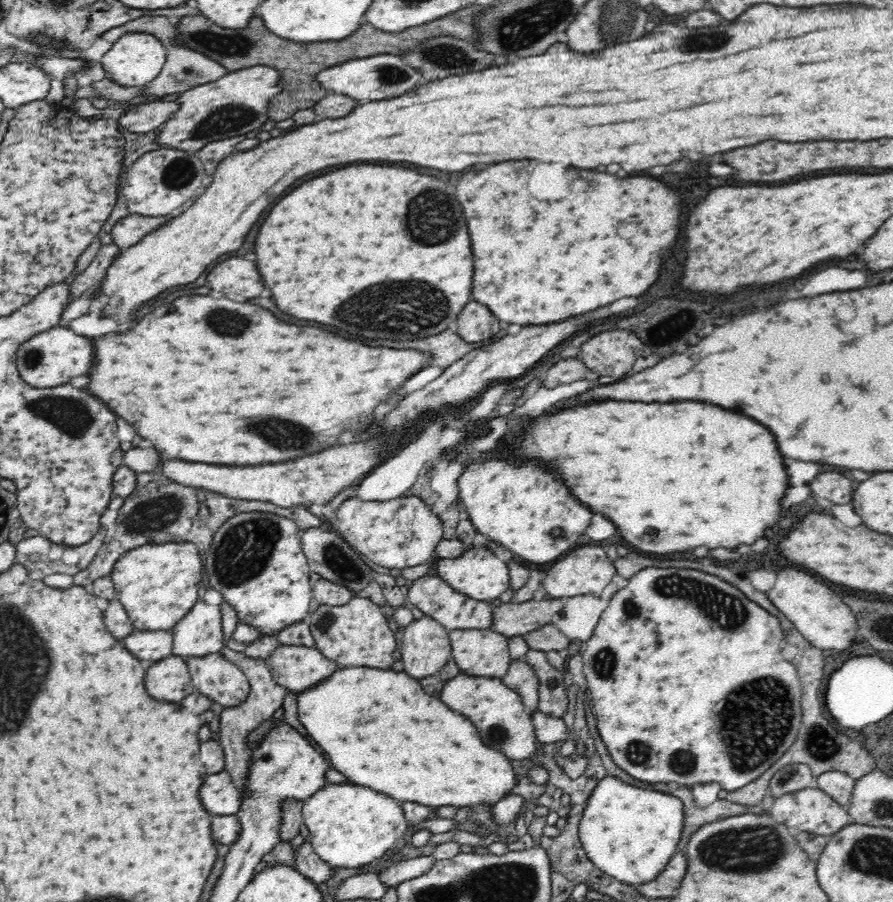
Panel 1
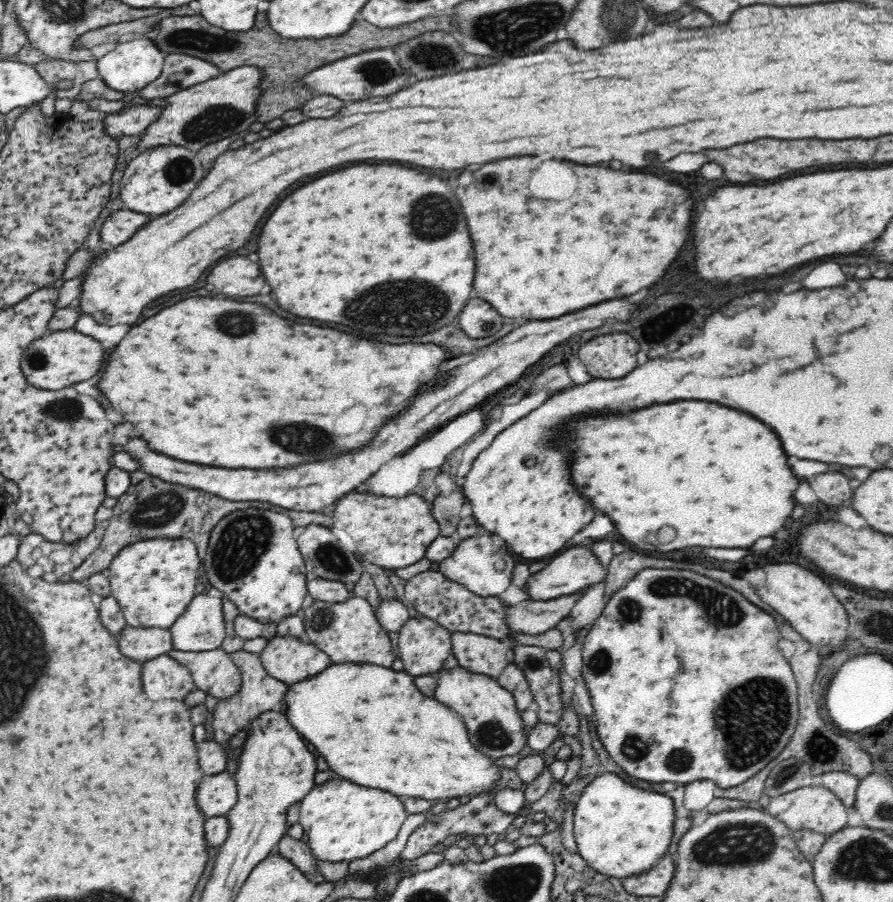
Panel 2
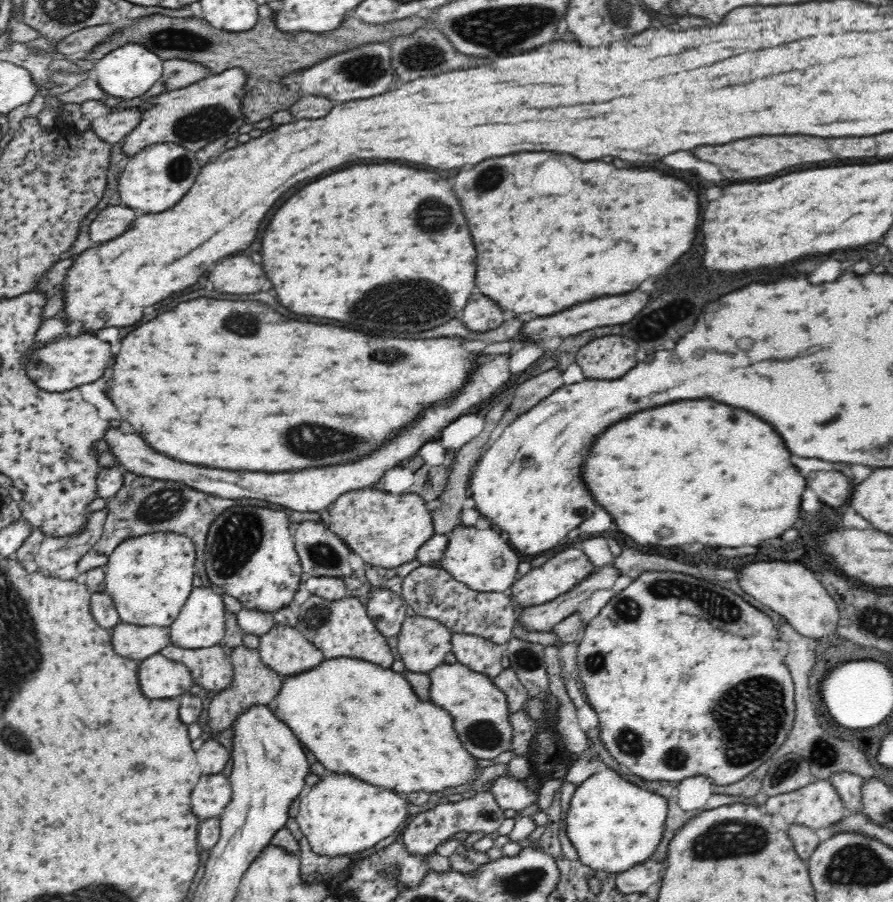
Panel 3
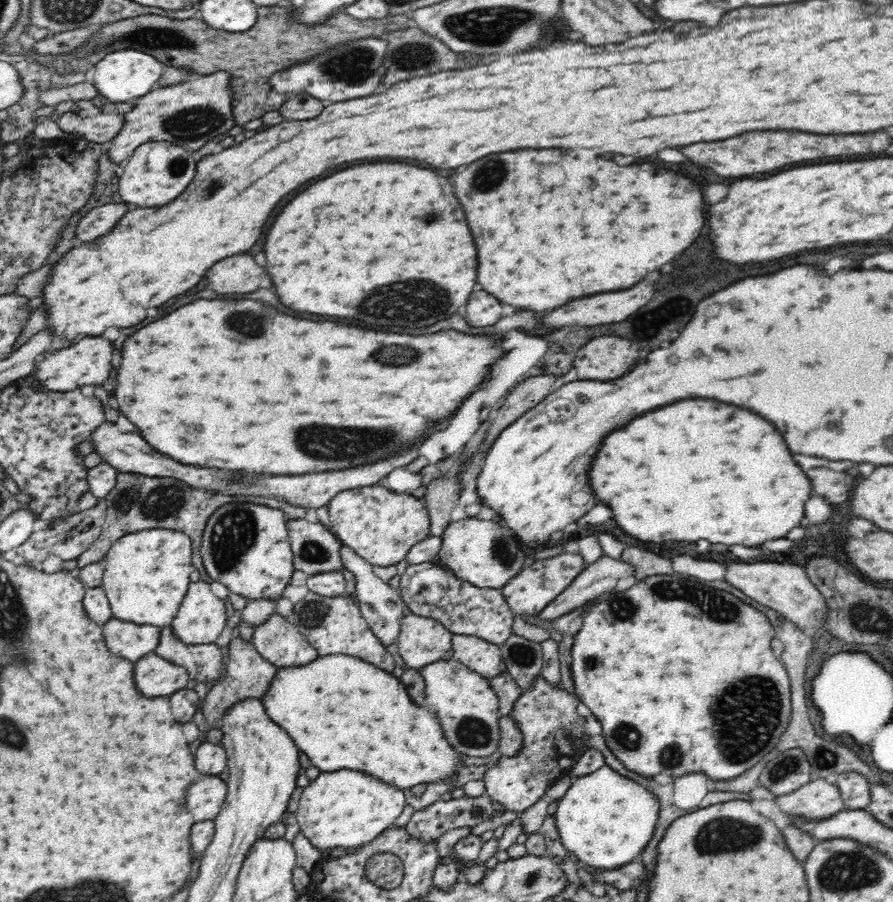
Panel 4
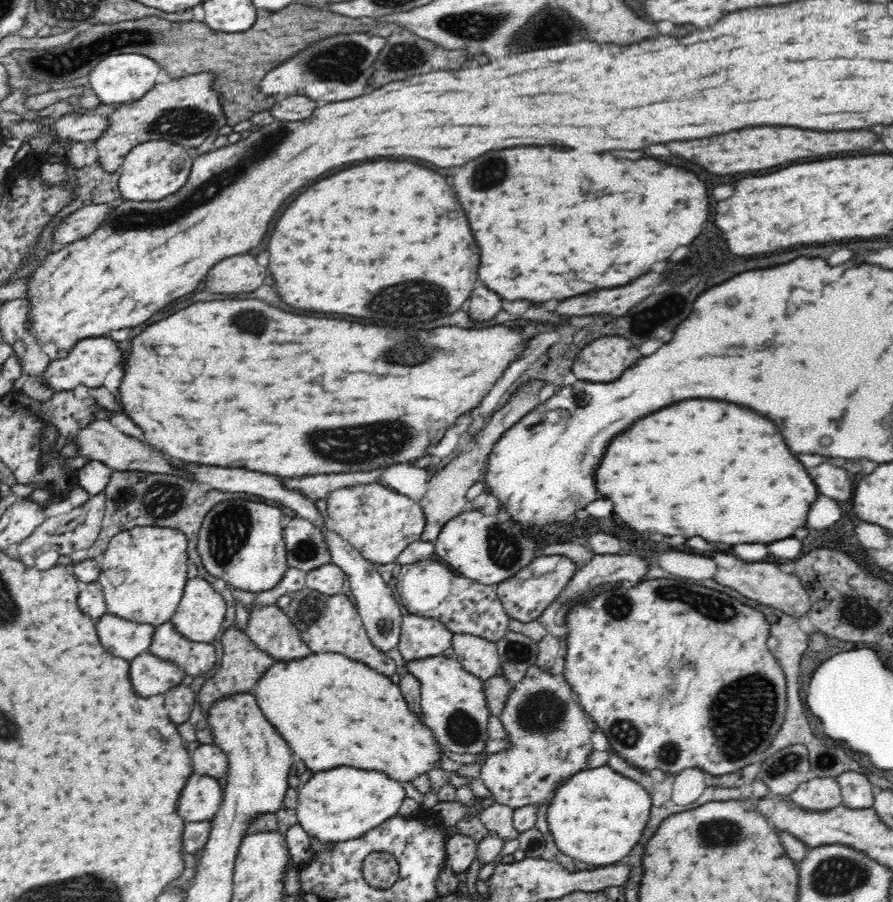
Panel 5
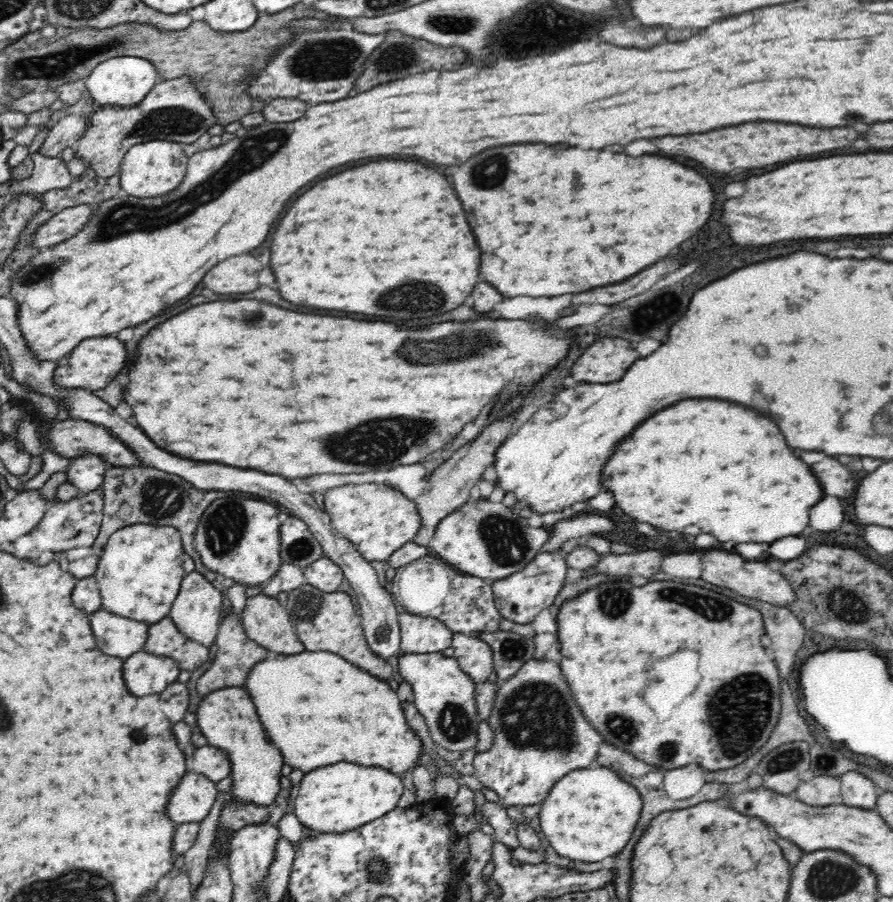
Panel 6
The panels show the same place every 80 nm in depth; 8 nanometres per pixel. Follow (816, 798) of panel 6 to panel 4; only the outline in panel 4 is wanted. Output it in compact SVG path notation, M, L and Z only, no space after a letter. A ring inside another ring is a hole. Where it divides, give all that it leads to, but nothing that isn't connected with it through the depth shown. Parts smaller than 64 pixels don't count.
M824 776L774 800L786 815L808 820L822 820L845 808L838 785Z

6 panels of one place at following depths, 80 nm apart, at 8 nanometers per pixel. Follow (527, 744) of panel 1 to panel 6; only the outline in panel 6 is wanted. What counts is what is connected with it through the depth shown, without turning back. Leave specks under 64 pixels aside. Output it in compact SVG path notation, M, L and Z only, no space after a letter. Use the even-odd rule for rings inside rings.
M441 652L399 653L397 661L398 672L404 682L408 683L410 689L412 689L414 705L416 705L416 709L418 709L420 715L425 719L432 740L446 750L465 752L468 748L474 749L474 746L476 746L476 728L479 725L476 705L474 705L475 682L464 673L458 661L454 658L443 656Z

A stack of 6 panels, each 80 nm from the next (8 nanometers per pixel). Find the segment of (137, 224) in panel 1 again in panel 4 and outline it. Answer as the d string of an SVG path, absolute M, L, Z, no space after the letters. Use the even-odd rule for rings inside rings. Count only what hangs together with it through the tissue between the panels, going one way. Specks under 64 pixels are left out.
M120 202L90 208L78 219L74 228L74 240L70 242L80 244L110 232L129 207L128 203Z

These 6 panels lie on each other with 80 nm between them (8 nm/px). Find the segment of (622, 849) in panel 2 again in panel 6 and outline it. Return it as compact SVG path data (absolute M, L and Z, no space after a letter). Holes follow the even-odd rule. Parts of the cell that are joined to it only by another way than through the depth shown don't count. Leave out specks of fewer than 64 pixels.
M602 763L590 767L578 768L572 770L564 776L560 776L544 800L540 802L538 810L538 819L540 819L540 828L547 838L549 845L560 855L570 859L571 862L594 863L607 861L618 854L626 842L630 840L636 820L642 810L642 797L636 791L634 786L620 779L614 772L614 768L605 766Z

